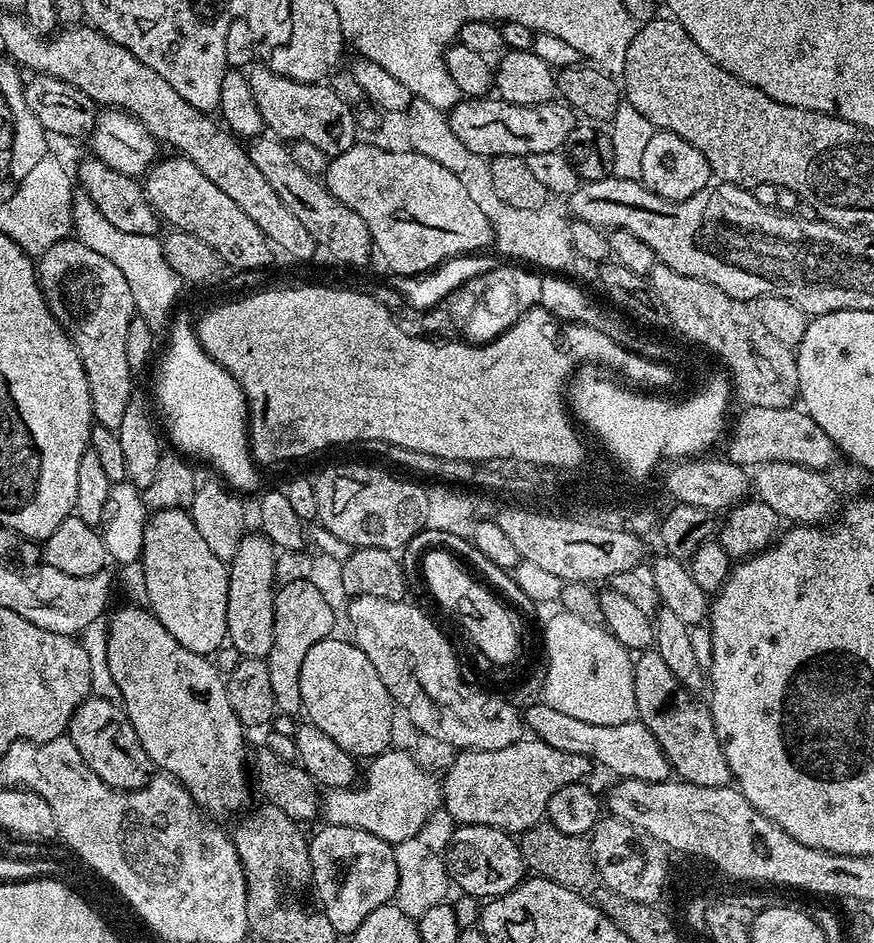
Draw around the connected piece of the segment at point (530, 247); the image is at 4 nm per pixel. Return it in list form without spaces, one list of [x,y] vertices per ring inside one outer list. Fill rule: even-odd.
[[[468,152],[460,173],[461,180],[470,190],[470,198],[476,203],[478,210],[491,222],[495,248],[506,256],[517,256],[517,261],[536,264],[550,272],[567,269],[575,255],[574,247],[567,242],[570,231],[570,220],[567,207],[560,204],[549,204],[540,210],[519,210],[514,206],[502,203],[498,194],[494,193],[494,181],[491,179],[490,162],[482,156]]]

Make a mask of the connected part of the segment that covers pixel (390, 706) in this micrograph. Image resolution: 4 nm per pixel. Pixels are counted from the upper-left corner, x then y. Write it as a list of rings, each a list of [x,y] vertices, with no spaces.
[[[329,638],[310,646],[305,660],[302,662],[302,702],[303,711],[308,712],[307,719],[322,734],[334,738],[343,752],[349,752],[353,758],[368,756],[375,758],[381,752],[389,751],[392,744],[391,718],[394,709],[394,701],[386,686],[382,684],[382,678],[378,678],[378,670],[374,670],[374,662],[366,658],[366,654],[351,639],[336,640]]]

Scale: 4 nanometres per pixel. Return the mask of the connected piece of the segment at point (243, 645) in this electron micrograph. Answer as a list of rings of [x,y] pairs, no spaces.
[[[246,534],[238,546],[238,554],[230,562],[228,568],[228,601],[226,602],[226,626],[228,627],[227,643],[233,644],[244,658],[267,657],[270,646],[274,642],[274,604],[278,585],[276,583],[275,544],[271,544],[263,534]]]

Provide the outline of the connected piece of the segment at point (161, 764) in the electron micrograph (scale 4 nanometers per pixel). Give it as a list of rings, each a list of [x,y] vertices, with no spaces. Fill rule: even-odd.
[[[147,607],[120,608],[113,614],[112,620],[109,619],[107,621],[107,625],[110,674],[114,674],[114,682],[120,687],[122,707],[128,713],[130,722],[138,734],[138,742],[142,742],[142,750],[146,750],[146,754],[150,754],[153,765],[161,773],[175,778],[191,794],[192,800],[196,803],[197,808],[203,810],[209,817],[224,816],[227,812],[238,811],[248,800],[248,780],[244,777],[244,768],[246,772],[246,756],[244,760],[244,735],[246,735],[246,729],[230,706],[230,698],[224,689],[226,680],[222,672],[220,676],[219,670],[211,664],[213,661],[209,657],[200,656],[197,652],[186,650],[186,646],[179,644],[166,630],[166,626],[162,626],[162,622],[158,622],[158,618],[153,616]]]

